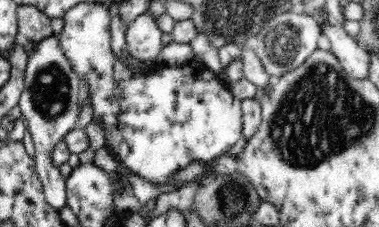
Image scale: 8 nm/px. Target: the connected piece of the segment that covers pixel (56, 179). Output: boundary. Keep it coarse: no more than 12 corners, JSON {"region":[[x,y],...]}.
{"region":[[57,35],[27,52],[18,105],[47,203],[67,206],[49,157],[79,127],[80,75]]}

